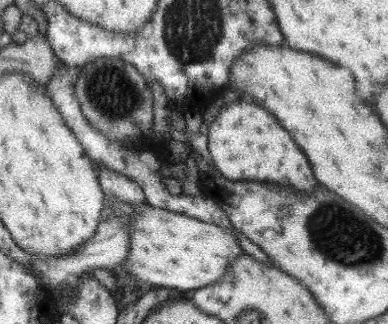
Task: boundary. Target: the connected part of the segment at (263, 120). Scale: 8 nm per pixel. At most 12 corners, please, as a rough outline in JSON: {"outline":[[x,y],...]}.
{"outline":[[229,100],[207,127],[226,180],[310,194],[302,152],[268,112]]}

